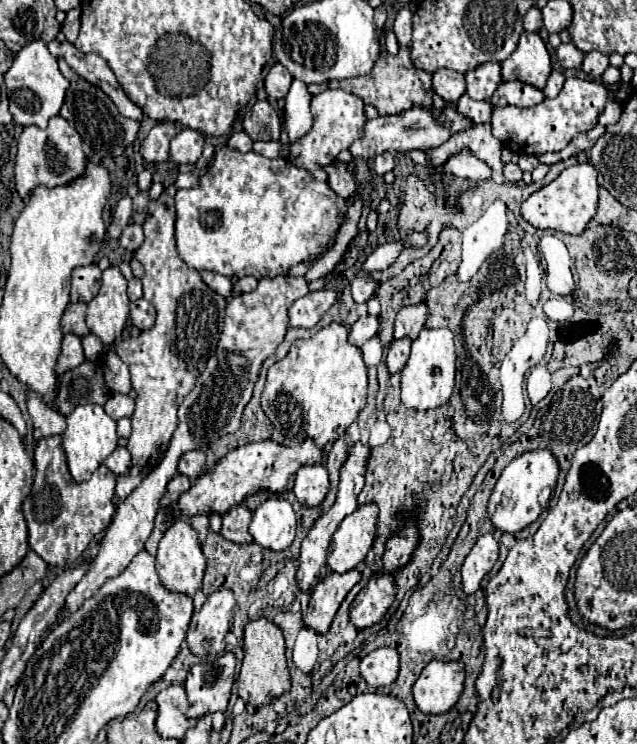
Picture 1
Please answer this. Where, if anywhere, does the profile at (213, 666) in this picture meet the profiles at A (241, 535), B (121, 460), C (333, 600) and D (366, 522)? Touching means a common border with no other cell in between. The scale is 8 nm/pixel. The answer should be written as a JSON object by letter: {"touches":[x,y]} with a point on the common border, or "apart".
{"A":"apart","B":"apart","C":"apart","D":"apart"}

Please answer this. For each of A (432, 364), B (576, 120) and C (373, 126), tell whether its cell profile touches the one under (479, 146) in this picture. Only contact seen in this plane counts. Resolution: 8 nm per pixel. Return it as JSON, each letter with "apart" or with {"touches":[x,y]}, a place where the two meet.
{"A":"apart","B":{"touches":[495,137]},"C":{"touches":[449,137]}}

